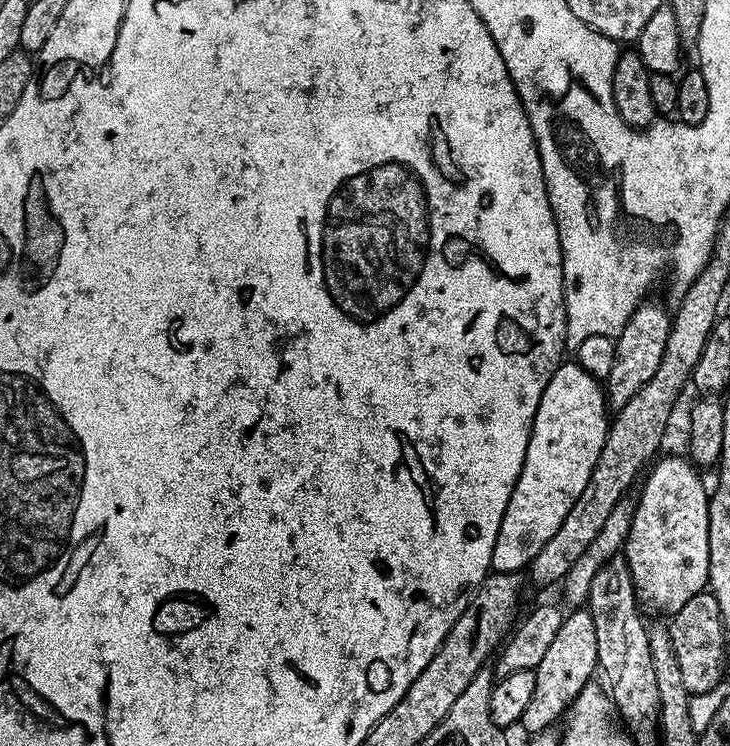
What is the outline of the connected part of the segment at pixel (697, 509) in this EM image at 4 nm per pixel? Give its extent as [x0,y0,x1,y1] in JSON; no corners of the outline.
[622,456,710,614]

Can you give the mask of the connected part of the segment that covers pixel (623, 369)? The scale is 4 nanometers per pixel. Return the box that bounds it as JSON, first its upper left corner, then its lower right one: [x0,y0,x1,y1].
[606,302,672,410]

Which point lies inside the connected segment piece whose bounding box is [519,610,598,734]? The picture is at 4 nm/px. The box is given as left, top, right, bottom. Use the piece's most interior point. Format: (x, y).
(566, 669)

